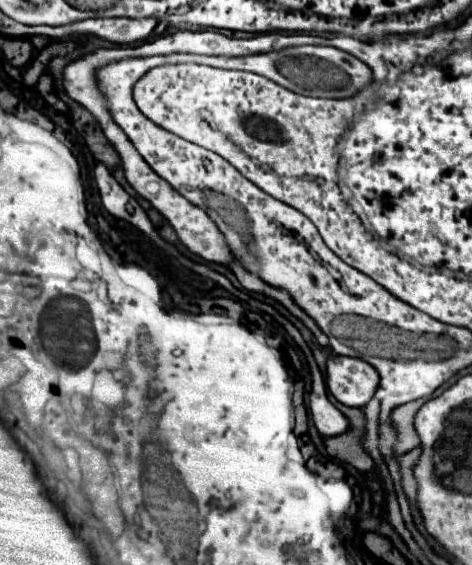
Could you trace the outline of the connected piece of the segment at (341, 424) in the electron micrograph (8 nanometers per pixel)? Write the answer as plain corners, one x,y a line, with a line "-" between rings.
317,389
315,397
309,397
309,411
313,415
313,423
323,437
341,435
347,431
349,423
347,419
335,409
335,405
329,401
325,389

